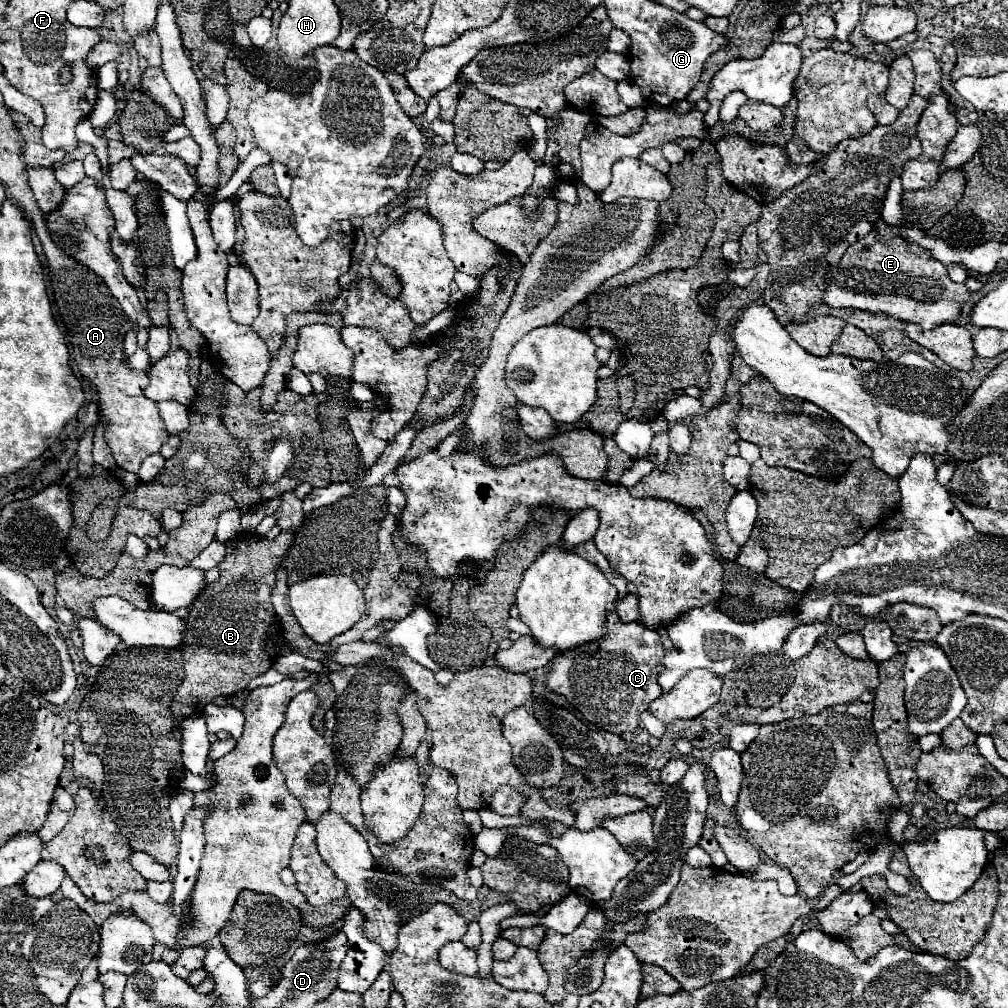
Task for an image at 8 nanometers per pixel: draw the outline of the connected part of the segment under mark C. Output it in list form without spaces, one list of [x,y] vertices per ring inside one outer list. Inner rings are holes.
[[[616,612],[608,614],[608,636],[556,656],[546,686],[562,696],[588,720],[600,728],[624,734],[638,728],[642,712],[662,694],[658,676],[662,672],[664,646],[658,632],[640,622],[622,622]]]

